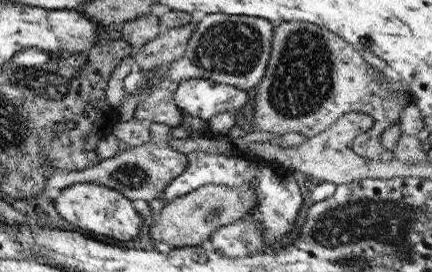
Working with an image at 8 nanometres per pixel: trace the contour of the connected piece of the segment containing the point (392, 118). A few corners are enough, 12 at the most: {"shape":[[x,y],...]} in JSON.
{"shape":[[309,22],[275,23],[256,131],[326,132],[371,116],[361,158],[394,159],[381,134],[409,86]]}

